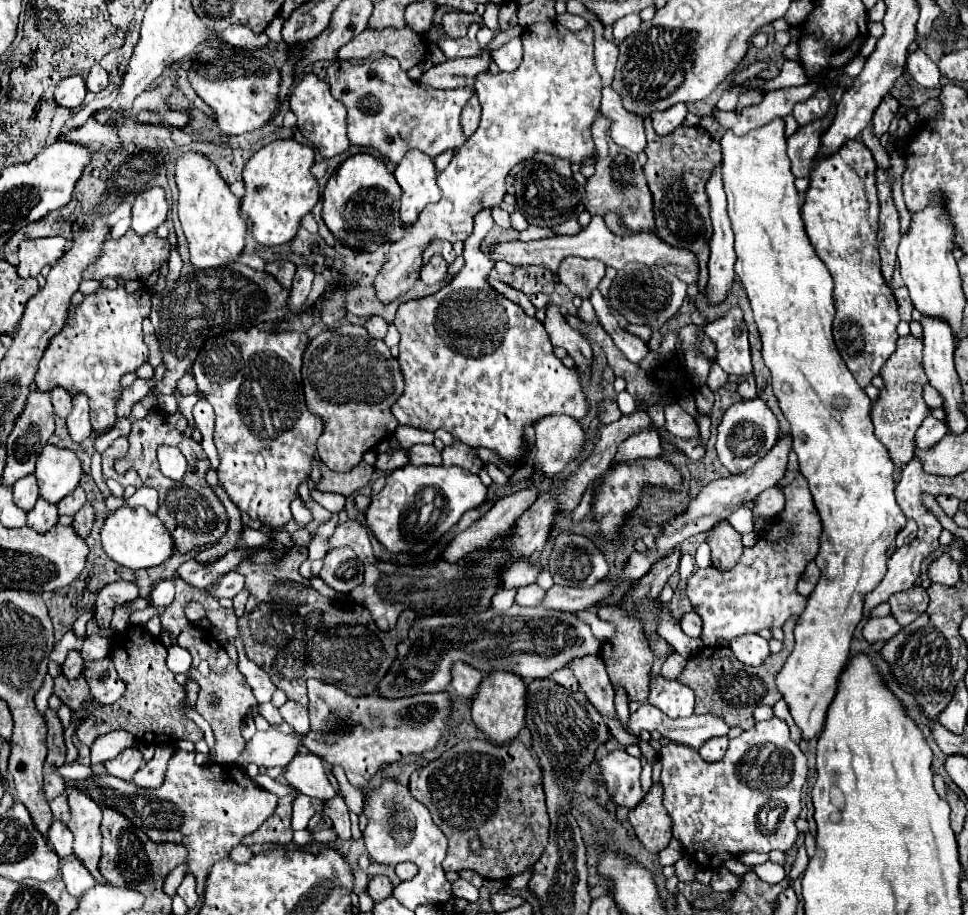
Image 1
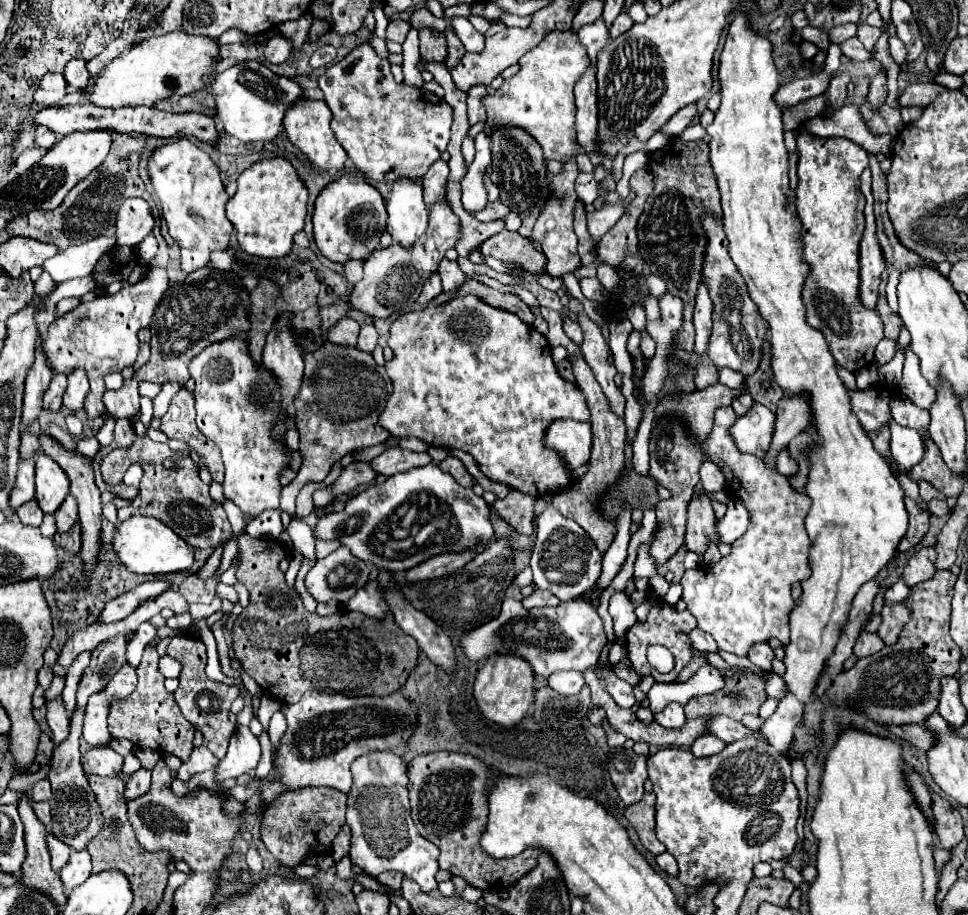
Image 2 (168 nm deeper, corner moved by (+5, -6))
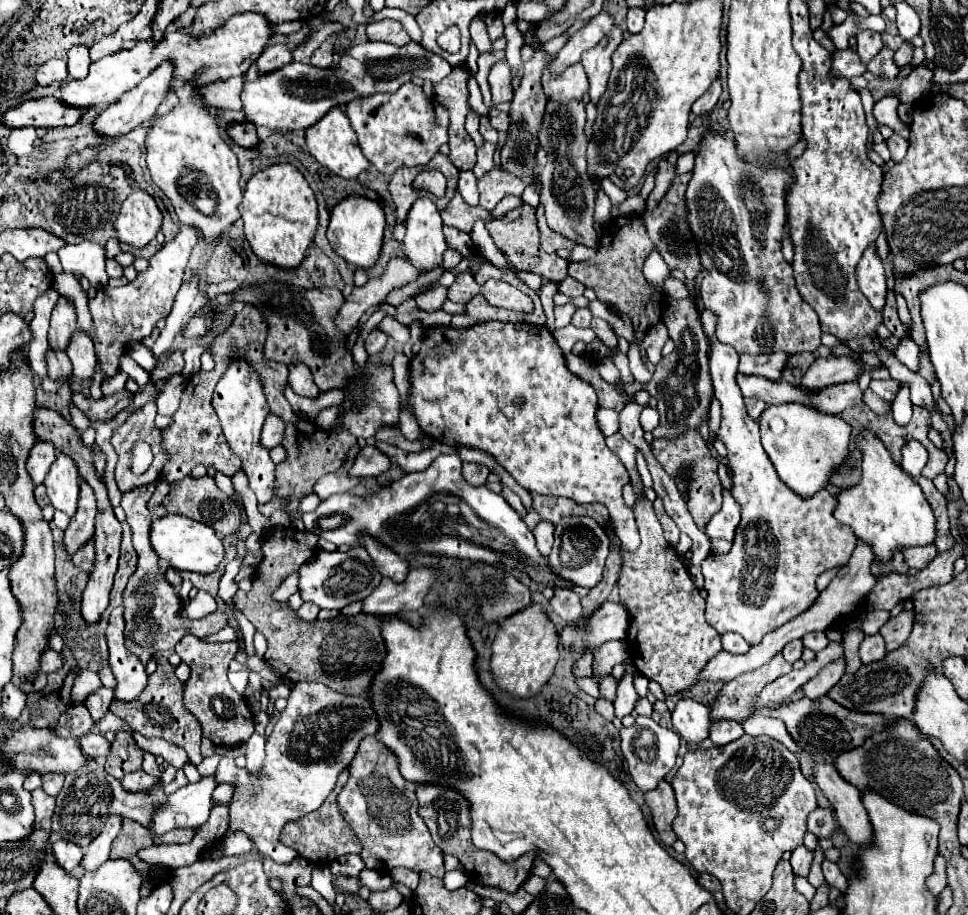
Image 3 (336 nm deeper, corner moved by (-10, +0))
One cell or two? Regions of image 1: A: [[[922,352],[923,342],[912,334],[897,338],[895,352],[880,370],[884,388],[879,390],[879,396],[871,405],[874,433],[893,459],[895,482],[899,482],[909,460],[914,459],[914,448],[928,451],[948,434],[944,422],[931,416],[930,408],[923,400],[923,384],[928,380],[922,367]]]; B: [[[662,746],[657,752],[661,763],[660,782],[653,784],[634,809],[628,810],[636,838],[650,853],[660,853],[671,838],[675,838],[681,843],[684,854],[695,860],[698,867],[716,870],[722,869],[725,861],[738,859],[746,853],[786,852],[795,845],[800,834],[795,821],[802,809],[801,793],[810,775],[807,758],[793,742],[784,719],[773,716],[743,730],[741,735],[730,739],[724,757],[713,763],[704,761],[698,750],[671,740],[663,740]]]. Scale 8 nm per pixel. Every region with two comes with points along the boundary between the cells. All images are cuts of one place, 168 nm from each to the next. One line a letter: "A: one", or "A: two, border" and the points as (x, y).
A: two, border (930, 414), (920, 422), (913, 433), (914, 447)
B: two, border (660, 781), (660, 787), (663, 792), (662, 806), (671, 824), (670, 833), (672, 837)

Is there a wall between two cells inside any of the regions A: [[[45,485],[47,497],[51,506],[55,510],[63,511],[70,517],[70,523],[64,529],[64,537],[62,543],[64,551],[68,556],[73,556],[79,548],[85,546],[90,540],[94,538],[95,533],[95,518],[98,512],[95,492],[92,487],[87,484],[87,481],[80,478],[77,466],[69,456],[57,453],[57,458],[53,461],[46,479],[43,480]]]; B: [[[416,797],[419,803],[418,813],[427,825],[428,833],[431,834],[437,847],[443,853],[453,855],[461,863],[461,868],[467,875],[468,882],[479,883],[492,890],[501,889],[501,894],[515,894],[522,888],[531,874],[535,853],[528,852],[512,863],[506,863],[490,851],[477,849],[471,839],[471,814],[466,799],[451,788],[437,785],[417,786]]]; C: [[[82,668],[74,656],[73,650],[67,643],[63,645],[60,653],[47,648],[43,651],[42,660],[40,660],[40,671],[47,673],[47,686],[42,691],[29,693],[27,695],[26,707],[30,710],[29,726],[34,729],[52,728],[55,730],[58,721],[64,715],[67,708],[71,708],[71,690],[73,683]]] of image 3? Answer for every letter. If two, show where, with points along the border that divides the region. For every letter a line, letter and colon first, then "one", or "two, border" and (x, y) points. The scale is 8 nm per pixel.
A: two, border (81, 479), (79, 481), (77, 508), (70, 517)
B: one
C: two, border (60, 653), (63, 659), (62, 663), (54, 671), (47, 673)

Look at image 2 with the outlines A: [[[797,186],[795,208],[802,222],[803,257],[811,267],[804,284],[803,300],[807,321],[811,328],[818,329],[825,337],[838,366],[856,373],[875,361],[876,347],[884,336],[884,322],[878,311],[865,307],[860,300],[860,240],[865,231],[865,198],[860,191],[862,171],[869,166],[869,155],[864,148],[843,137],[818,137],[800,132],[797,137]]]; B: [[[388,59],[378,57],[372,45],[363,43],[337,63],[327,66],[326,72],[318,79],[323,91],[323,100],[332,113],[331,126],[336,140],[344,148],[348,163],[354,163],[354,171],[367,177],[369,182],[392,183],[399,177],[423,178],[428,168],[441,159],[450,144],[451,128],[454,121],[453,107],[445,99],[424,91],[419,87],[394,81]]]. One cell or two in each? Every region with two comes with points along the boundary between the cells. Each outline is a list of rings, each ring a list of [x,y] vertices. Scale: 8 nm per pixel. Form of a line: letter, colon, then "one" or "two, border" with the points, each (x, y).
A: one
B: one

